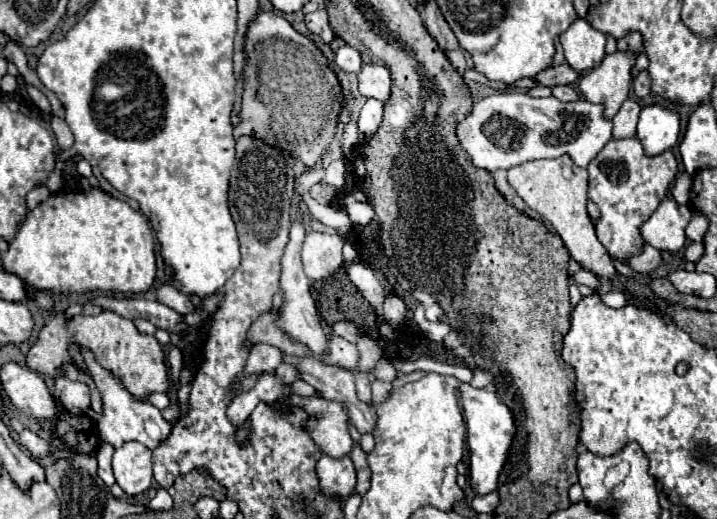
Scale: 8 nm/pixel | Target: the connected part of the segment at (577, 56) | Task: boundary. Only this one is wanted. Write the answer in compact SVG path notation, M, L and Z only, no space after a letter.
M577 18L565 34L559 36L559 42L565 48L565 60L577 72L585 72L601 64L605 56L605 40L603 32L591 28L585 18Z

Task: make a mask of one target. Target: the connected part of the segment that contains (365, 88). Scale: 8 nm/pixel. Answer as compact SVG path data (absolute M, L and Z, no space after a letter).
M363 64L361 72L357 74L357 80L359 80L359 92L365 98L377 98L385 102L391 94L391 74L385 66Z

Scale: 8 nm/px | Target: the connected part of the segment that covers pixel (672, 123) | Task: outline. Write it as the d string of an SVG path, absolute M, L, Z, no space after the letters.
M649 104L641 110L637 124L637 138L649 156L673 148L679 140L681 118L667 104Z

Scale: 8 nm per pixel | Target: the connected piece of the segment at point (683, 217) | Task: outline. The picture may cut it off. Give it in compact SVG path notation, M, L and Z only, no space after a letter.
M671 196L661 202L653 216L641 226L641 236L657 250L677 252L685 246L685 228L689 222L689 206L679 206Z

